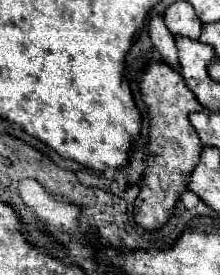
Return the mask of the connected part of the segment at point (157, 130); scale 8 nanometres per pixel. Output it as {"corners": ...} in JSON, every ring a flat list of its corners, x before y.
{"corners":[[151,62,141,78,143,100,149,108,149,146,147,146,147,168,141,184,141,192,135,200,135,222,143,230,157,230,167,224,173,208,179,202,179,194,187,190,189,174,199,162,203,144,189,122,191,112,203,110,195,94,187,88,183,76,171,70,163,62]]}

